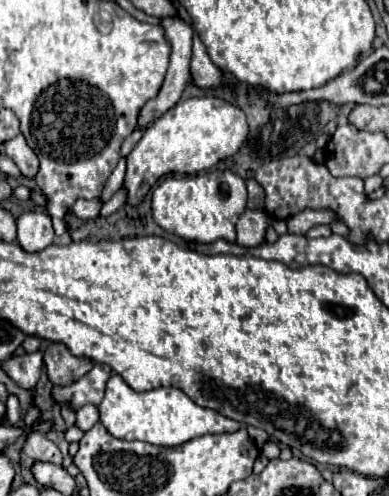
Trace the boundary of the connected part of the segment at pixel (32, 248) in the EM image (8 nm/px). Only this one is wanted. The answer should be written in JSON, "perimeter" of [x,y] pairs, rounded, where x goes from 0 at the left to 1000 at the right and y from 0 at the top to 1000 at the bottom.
{"perimeter":[[[87,423],[87,427],[62,427],[46,444],[46,492],[67,508],[98,508],[113,504],[118,496],[139,492],[139,464],[134,464],[134,444],[118,427]]]}

